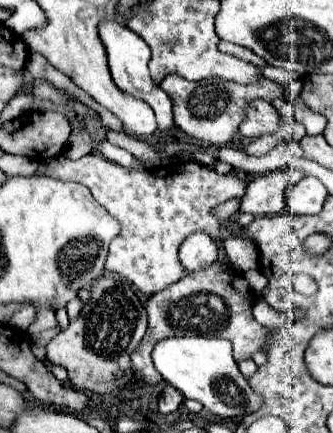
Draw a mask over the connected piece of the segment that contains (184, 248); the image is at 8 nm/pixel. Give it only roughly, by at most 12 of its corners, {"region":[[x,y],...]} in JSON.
{"region":[[203,231],[191,233],[179,249],[187,271],[217,261],[219,247]]}

